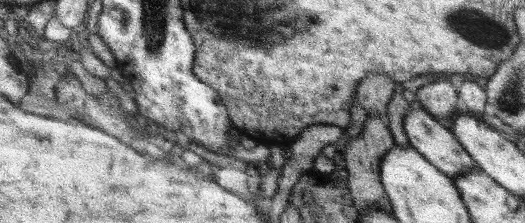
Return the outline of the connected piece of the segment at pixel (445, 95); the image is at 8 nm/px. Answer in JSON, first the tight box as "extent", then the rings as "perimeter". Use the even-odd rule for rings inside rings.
{"extent":[416,82,459,118],"perimeter":[[[450,82],[426,84],[416,92],[416,96],[421,102],[422,109],[433,116],[448,118],[459,113],[456,107],[459,96]]]}

